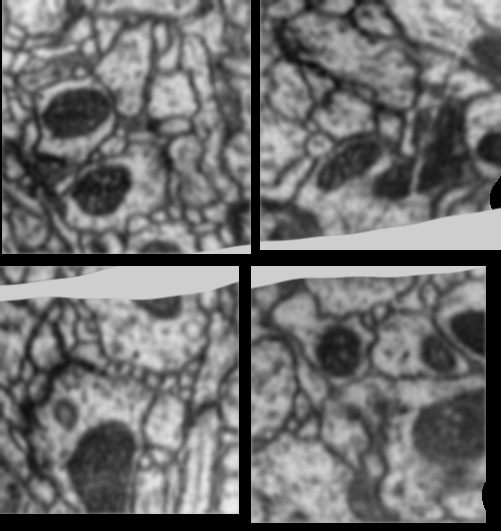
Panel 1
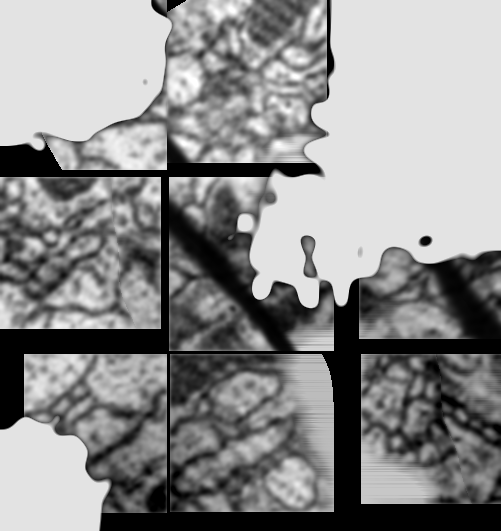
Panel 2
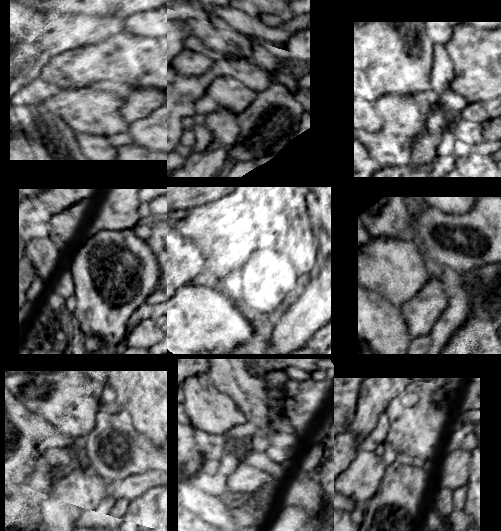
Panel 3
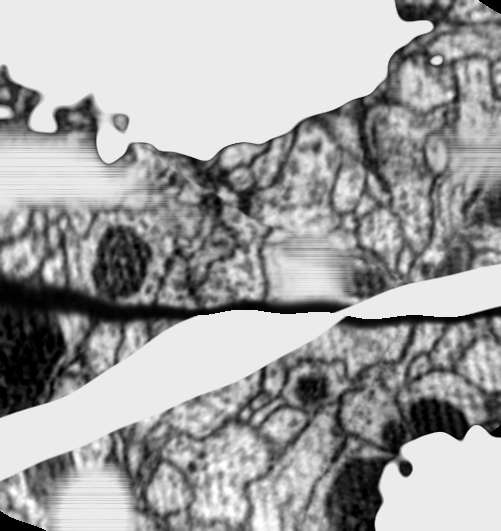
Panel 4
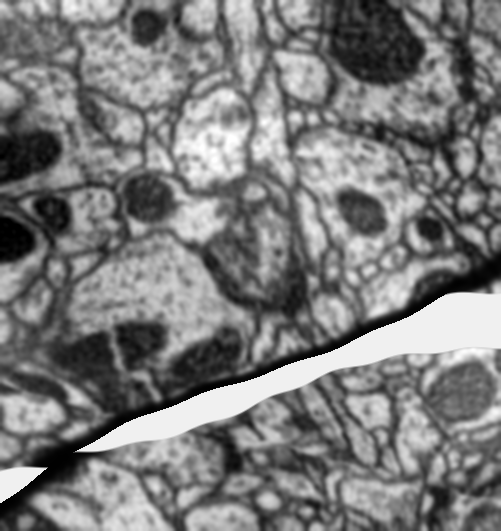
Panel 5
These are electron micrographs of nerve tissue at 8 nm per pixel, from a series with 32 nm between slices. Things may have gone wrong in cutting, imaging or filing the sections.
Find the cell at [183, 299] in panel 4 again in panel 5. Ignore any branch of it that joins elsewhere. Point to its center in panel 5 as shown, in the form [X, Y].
[269, 149]

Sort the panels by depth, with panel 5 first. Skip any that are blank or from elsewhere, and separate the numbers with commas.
5, 1, 3, 2, 4

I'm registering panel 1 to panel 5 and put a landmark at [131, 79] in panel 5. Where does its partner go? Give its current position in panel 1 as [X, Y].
[324, 483]

